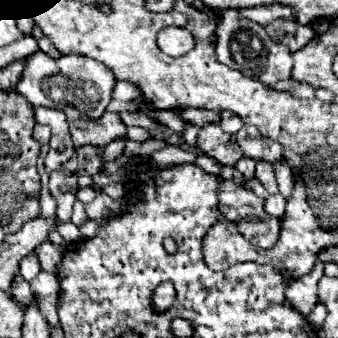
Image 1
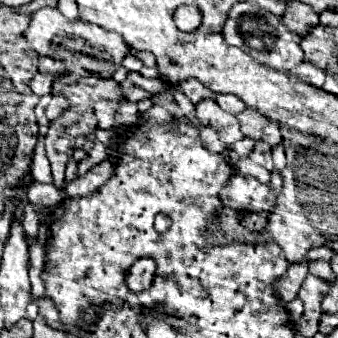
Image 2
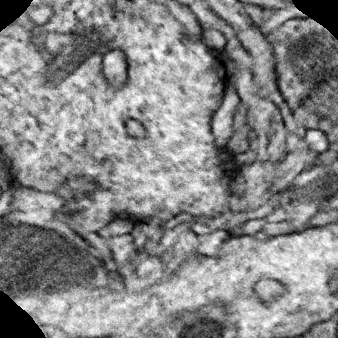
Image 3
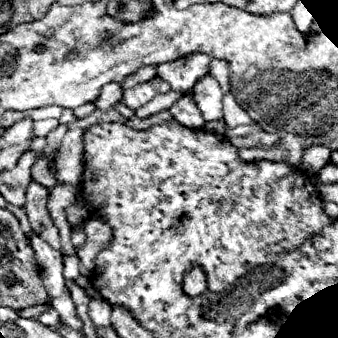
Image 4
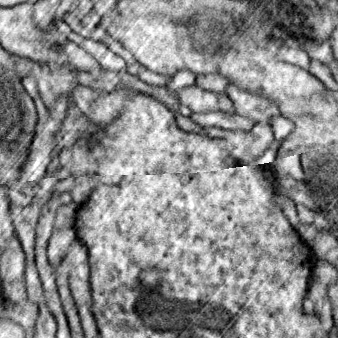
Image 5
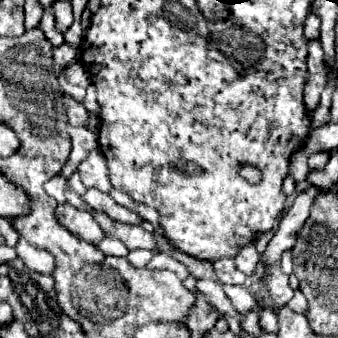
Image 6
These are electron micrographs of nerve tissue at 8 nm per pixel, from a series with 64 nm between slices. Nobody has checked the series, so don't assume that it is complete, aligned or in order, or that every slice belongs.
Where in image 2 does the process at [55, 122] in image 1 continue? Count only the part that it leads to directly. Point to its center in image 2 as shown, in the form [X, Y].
[48, 66]

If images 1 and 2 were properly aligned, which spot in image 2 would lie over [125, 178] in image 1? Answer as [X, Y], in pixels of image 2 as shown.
[126, 147]

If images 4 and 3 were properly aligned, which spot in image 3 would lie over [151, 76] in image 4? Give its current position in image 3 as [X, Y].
[177, 267]

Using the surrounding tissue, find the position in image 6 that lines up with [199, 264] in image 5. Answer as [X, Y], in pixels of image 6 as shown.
[187, 75]

